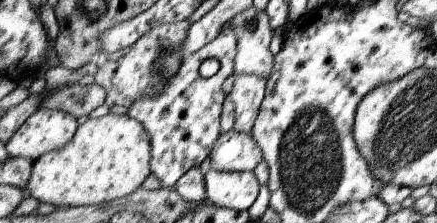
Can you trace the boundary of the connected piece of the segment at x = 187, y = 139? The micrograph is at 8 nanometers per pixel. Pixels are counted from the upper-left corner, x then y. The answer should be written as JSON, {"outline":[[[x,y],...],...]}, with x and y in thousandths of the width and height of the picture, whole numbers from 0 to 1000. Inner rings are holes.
{"outline":[[[519,94],[506,121],[499,157],[481,188],[469,197],[462,220],[426,251],[405,323],[387,345],[378,386],[366,417],[332,426],[302,457],[293,484],[293,511],[302,534],[314,534],[341,596],[346,668],[343,758],[355,789],[368,807],[368,843],[396,848],[403,816],[442,749],[455,749],[460,726],[478,700],[487,641],[503,605],[501,543],[506,489],[517,422],[510,408],[510,368],[524,350],[535,323],[538,256],[542,242],[542,166],[531,121],[531,99]],[[474,260],[492,260],[503,287],[499,323],[485,345],[460,345],[455,296],[474,269]]]}

